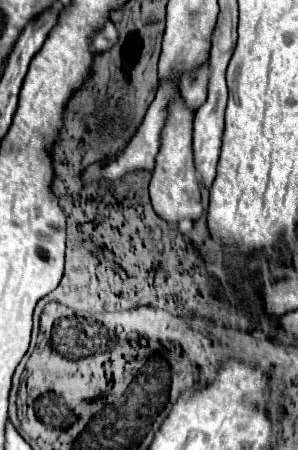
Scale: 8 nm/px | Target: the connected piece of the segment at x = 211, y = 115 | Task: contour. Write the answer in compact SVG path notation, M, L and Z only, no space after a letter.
M220 45L212 47L212 85L208 91L208 103L204 103L204 107L200 107L200 111L196 111L194 117L194 133L192 133L192 151L194 151L194 167L196 173L200 175L200 183L210 189L212 181L216 177L216 165L218 165L218 157L220 157L220 147L222 147L222 131L224 131L224 109L226 109L226 101L228 101L228 87L226 87L226 67L228 61L232 57L232 49L230 51L222 51Z

